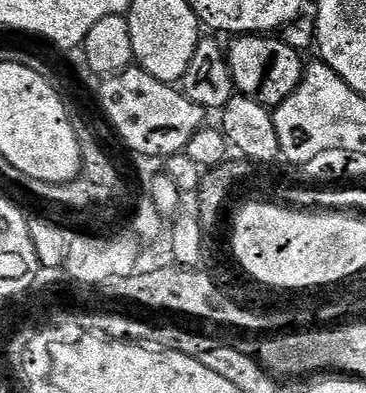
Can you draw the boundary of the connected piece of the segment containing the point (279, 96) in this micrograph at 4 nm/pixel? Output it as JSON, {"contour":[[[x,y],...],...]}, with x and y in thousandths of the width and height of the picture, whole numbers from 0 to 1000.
{"contour":[[[656,84],[642,92],[645,99],[626,120],[617,120],[617,148],[623,155],[623,188],[628,193],[631,219],[653,239],[686,247],[708,247],[724,265],[762,267],[776,260],[781,244],[817,216],[831,196],[833,153],[820,153],[822,132],[811,122],[795,120],[773,97],[735,94],[721,84]]]}

